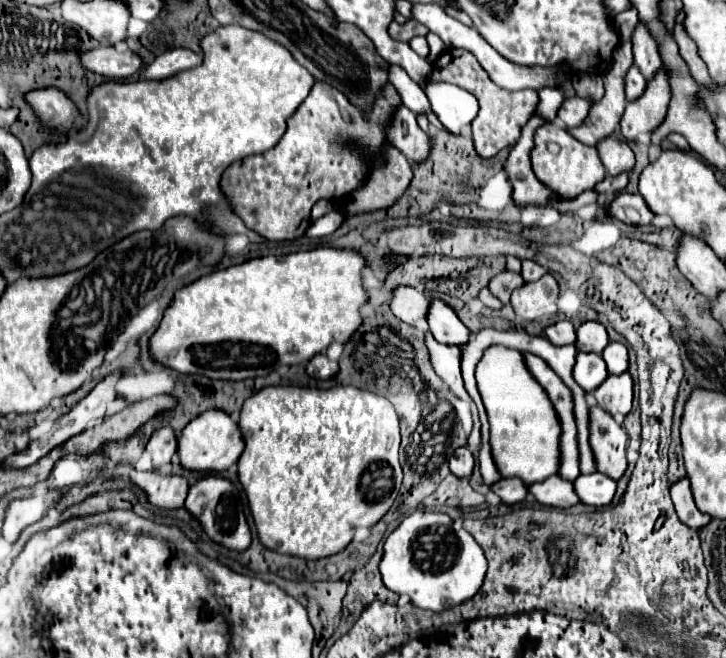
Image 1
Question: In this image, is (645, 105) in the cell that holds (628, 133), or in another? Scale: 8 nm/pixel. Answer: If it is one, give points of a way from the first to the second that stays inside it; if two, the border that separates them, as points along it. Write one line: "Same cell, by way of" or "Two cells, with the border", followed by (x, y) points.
Same cell, by way of (630, 134)

